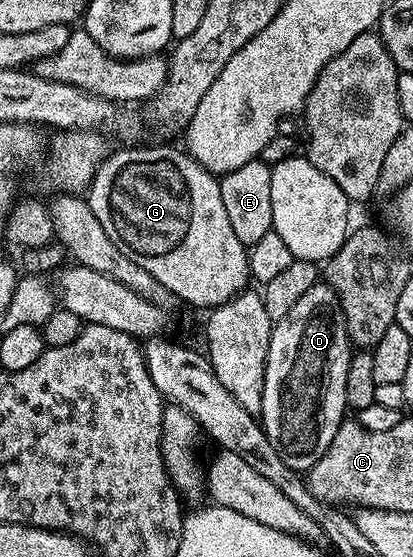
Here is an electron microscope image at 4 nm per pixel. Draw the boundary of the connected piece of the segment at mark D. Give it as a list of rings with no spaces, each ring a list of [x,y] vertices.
[[[325,281],[315,283],[313,289],[304,293],[301,301],[289,309],[286,317],[278,320],[271,328],[261,422],[263,431],[269,437],[273,449],[277,449],[281,461],[285,461],[285,465],[292,467],[296,473],[306,473],[321,458],[325,449],[329,449],[329,441],[333,441],[333,433],[337,433],[344,421],[348,410],[345,381],[352,354],[353,344],[347,335],[341,301]]]

